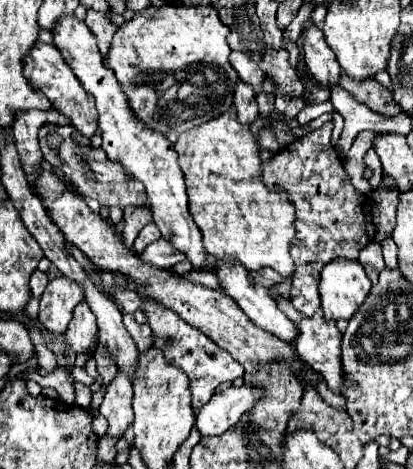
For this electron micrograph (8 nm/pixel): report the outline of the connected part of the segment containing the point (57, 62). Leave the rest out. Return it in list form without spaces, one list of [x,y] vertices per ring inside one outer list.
[[[37,41],[35,47],[29,51],[29,55],[25,57],[25,77],[33,83],[33,87],[37,87],[51,103],[53,107],[67,115],[71,119],[71,123],[87,137],[91,139],[97,131],[97,109],[93,103],[93,95],[89,95],[81,83],[77,83],[77,77],[73,75],[71,67],[65,63],[65,59],[61,57],[61,53],[57,51],[55,45],[47,45]]]

